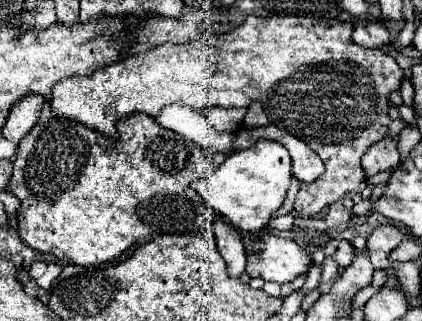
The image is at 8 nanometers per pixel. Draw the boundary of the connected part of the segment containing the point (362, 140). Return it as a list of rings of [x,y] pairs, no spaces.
[[[248,16],[246,22],[226,34],[208,34],[200,40],[194,40],[194,42],[188,42],[188,44],[162,44],[162,46],[156,46],[144,54],[132,54],[124,60],[118,60],[106,68],[98,68],[94,74],[90,76],[80,76],[80,78],[68,78],[68,80],[62,80],[54,86],[54,92],[52,92],[52,98],[48,100],[48,106],[52,110],[52,118],[60,118],[60,120],[76,120],[104,136],[110,136],[110,138],[116,138],[118,132],[116,132],[116,122],[120,118],[126,118],[128,114],[134,114],[134,112],[144,112],[144,114],[150,114],[150,116],[156,116],[160,114],[160,110],[164,110],[164,106],[170,106],[170,104],[186,104],[190,106],[192,110],[206,110],[210,106],[224,106],[224,108],[246,108],[250,106],[252,100],[258,100],[262,102],[264,106],[264,112],[268,114],[270,122],[280,126],[280,130],[288,130],[292,136],[304,140],[326,164],[326,172],[312,184],[302,184],[300,186],[300,192],[296,196],[296,202],[294,202],[294,208],[296,212],[300,212],[302,216],[314,216],[318,214],[324,206],[332,204],[332,202],[338,202],[342,200],[344,194],[350,194],[354,190],[360,188],[360,184],[364,182],[364,172],[362,172],[362,166],[360,166],[360,156],[364,154],[364,150],[368,146],[372,146],[374,142],[382,140],[388,132],[388,126],[390,126],[390,118],[388,118],[388,94],[392,90],[398,90],[400,88],[400,80],[404,76],[402,68],[396,64],[396,60],[392,56],[388,56],[386,52],[378,50],[378,48],[362,48],[362,46],[356,46],[352,42],[352,22],[342,22],[342,20],[334,20],[334,24],[330,20],[314,20],[310,16],[270,16],[270,18],[260,18],[260,16]]]

